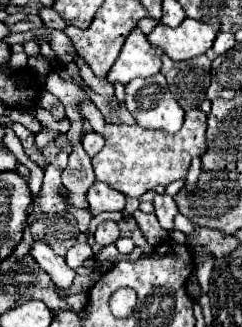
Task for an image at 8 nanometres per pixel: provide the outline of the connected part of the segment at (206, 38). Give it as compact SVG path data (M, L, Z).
M184 19L176 29L160 23L148 35L148 41L162 47L172 61L186 61L206 53L212 47L218 31L218 23Z

